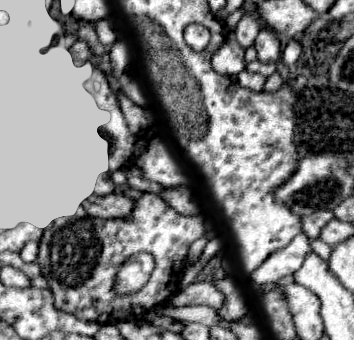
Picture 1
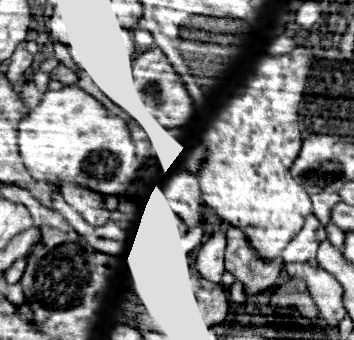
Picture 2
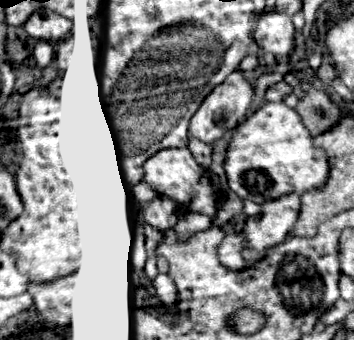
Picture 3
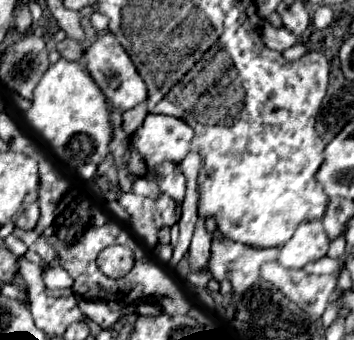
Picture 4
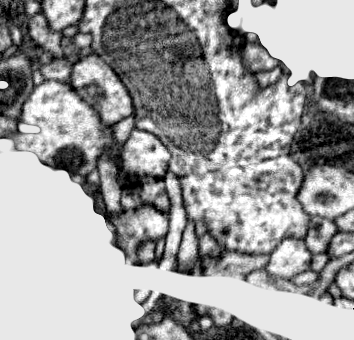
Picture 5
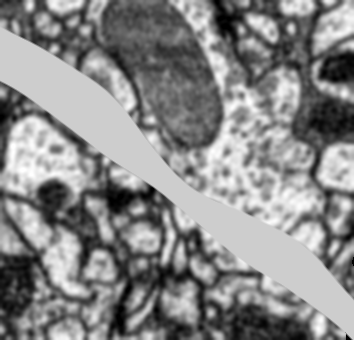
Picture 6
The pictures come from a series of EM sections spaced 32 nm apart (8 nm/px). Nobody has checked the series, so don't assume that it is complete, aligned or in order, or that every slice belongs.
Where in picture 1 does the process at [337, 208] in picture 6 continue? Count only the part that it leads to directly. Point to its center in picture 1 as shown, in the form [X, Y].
[315, 222]

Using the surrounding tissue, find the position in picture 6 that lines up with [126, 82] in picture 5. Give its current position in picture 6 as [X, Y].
[129, 76]

